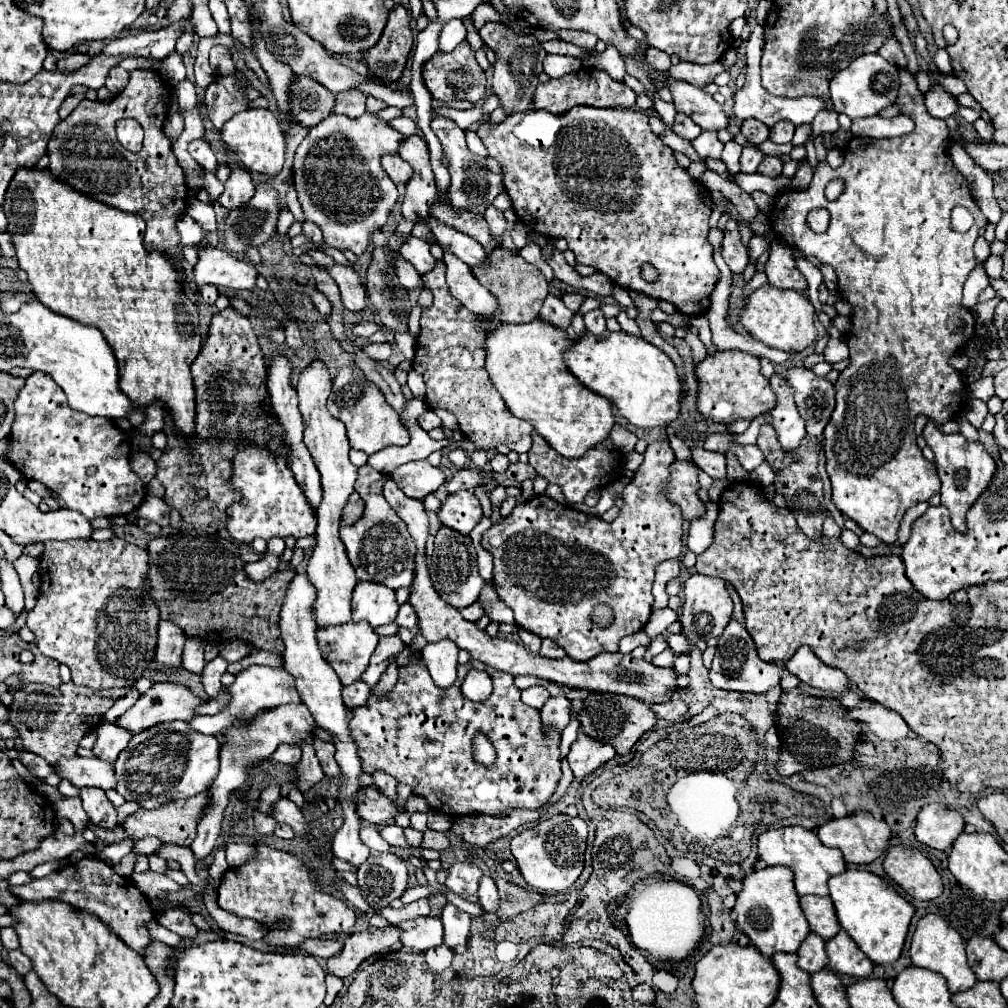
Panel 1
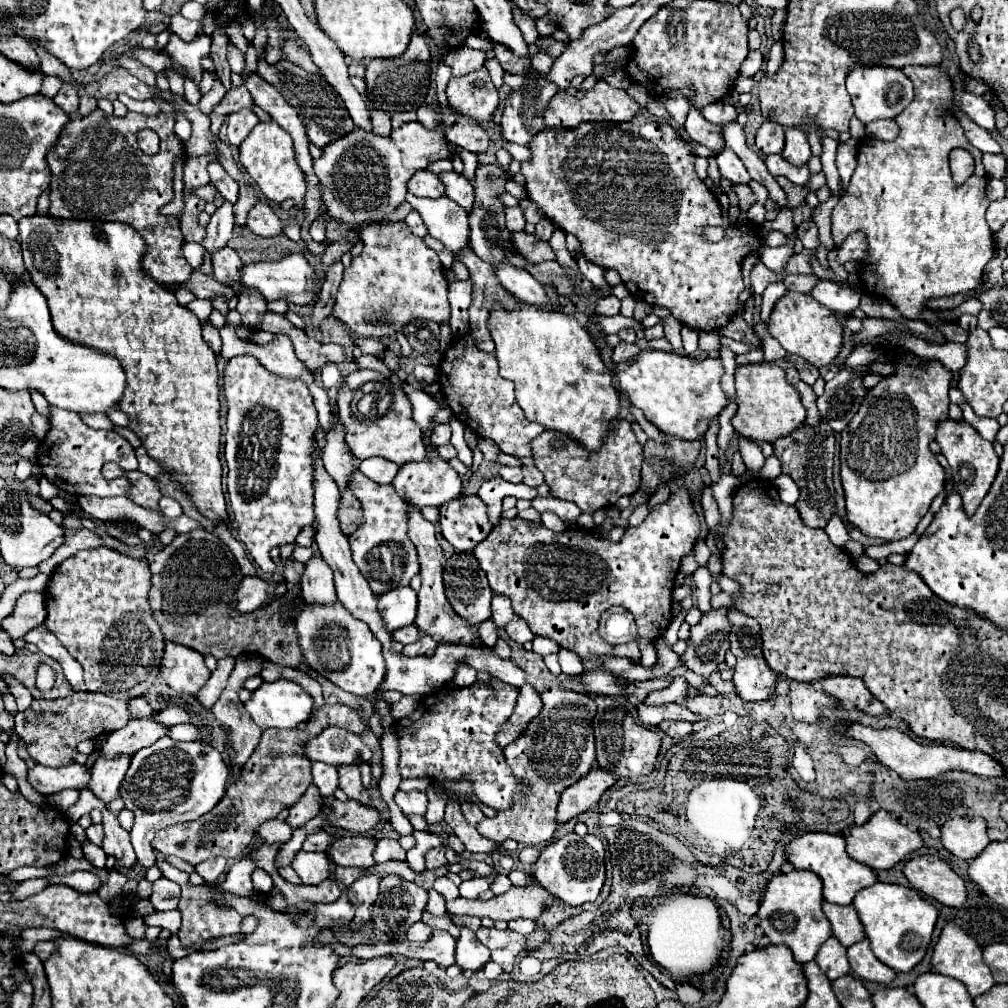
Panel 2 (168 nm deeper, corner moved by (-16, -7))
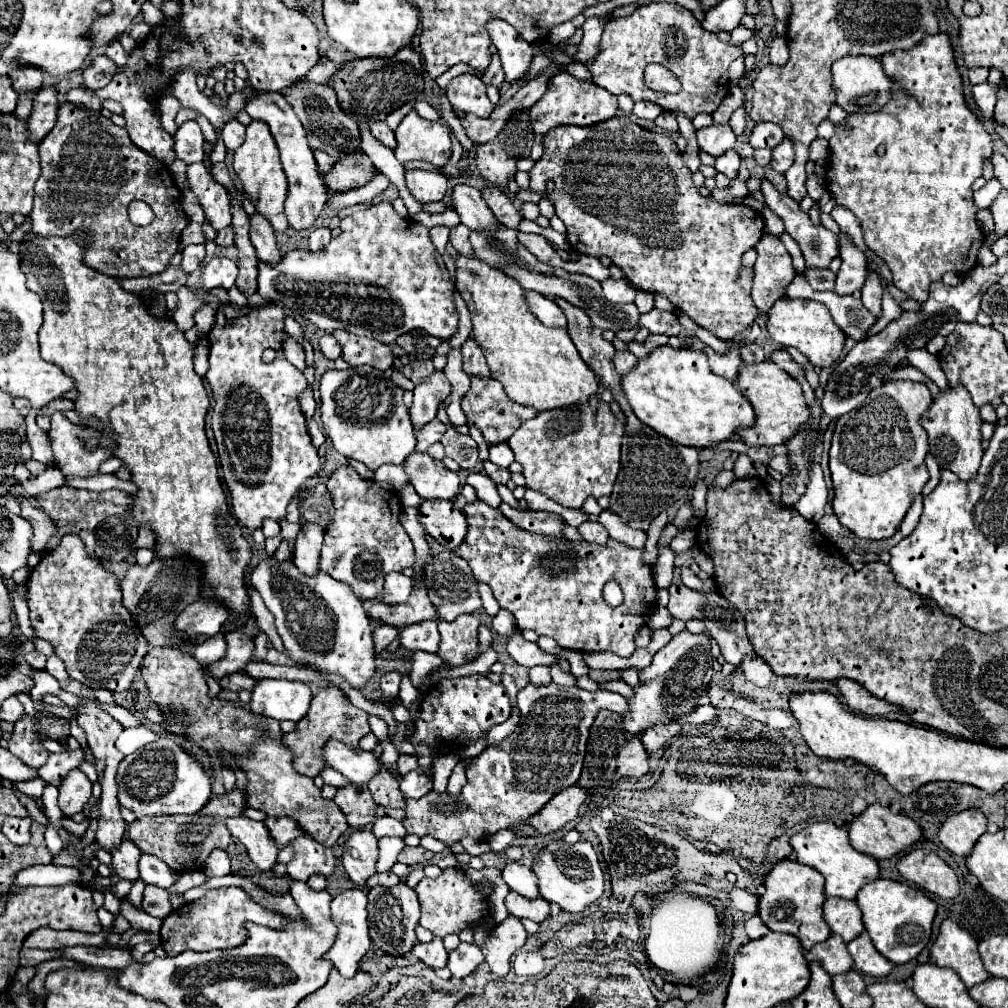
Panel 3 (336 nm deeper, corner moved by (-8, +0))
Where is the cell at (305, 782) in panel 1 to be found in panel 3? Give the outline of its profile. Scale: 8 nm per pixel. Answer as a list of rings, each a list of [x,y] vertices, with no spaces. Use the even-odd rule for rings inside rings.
[[[278,817],[278,819],[266,819],[264,821],[266,829],[272,833],[272,839],[276,841],[278,849],[282,849],[284,845],[288,845],[292,839],[300,837],[302,831],[298,827],[298,823],[292,817]]]

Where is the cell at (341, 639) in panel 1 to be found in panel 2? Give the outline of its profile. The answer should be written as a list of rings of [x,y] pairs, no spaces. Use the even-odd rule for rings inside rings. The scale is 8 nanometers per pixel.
[[[340,602],[322,608],[304,604],[304,610],[296,618],[296,630],[300,636],[304,662],[308,662],[310,668],[314,668],[320,676],[334,682],[342,690],[362,698],[372,696],[380,688],[386,672],[382,644],[380,640],[376,640],[368,624],[356,620]]]

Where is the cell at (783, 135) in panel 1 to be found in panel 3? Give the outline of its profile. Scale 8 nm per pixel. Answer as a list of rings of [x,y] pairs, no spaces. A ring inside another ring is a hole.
[[[784,139],[778,147],[772,149],[772,161],[770,161],[770,165],[772,165],[772,169],[776,173],[786,173],[790,169],[792,161],[794,161],[792,141],[790,139]]]

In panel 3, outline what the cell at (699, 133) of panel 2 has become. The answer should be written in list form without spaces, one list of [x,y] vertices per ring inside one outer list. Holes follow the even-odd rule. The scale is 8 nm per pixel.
[[[710,125],[706,129],[700,129],[698,133],[698,145],[712,157],[720,157],[726,151],[734,149],[736,135],[732,133],[730,125]]]

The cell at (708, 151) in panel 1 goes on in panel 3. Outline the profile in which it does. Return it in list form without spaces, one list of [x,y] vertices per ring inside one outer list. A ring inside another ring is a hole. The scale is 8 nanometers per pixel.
[[[732,149],[732,151],[724,153],[722,157],[718,157],[714,167],[716,167],[718,173],[724,173],[726,177],[736,179],[736,177],[738,177],[738,167],[740,167],[740,155]]]

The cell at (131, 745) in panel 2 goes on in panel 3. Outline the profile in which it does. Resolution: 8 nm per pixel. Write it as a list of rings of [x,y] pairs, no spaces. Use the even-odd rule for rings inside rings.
[[[82,749],[52,753],[52,755],[48,755],[48,761],[38,769],[38,773],[46,783],[58,787],[64,781],[64,777],[68,775],[68,771],[76,769],[82,761],[84,761]]]

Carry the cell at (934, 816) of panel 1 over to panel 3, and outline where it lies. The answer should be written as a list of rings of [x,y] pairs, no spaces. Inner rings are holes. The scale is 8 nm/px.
[[[966,809],[944,821],[938,831],[942,845],[954,855],[970,855],[978,837],[986,831],[986,815],[980,809]]]

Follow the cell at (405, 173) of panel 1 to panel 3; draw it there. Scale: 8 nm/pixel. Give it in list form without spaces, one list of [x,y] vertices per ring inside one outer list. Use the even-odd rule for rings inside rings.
[[[412,169],[412,171],[406,171],[404,179],[406,179],[406,187],[412,193],[412,197],[422,205],[436,203],[446,197],[448,179],[442,173]]]

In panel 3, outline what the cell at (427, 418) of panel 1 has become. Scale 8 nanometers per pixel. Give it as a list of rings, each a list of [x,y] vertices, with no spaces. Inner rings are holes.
[[[432,419],[432,421],[426,423],[424,427],[416,429],[416,431],[414,431],[414,435],[416,435],[416,439],[418,439],[416,451],[426,451],[432,443],[440,441],[444,433],[446,433],[446,425],[444,425],[440,419]]]

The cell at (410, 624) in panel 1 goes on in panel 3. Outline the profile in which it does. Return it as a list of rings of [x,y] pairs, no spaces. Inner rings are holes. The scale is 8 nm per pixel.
[[[390,625],[376,627],[374,633],[372,633],[372,641],[374,641],[376,653],[382,653],[396,637],[398,637],[398,629],[396,627],[390,627]]]

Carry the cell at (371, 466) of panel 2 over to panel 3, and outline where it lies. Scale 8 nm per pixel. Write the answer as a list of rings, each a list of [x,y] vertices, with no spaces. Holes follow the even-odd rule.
[[[382,465],[374,471],[374,481],[382,489],[398,493],[408,483],[408,475],[404,473],[404,465]]]

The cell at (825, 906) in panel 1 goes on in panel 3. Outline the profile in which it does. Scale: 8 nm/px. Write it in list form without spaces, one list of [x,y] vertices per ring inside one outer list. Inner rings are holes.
[[[826,899],[824,903],[824,919],[830,925],[832,933],[840,935],[846,943],[856,939],[862,931],[862,911],[856,901],[848,899]]]

